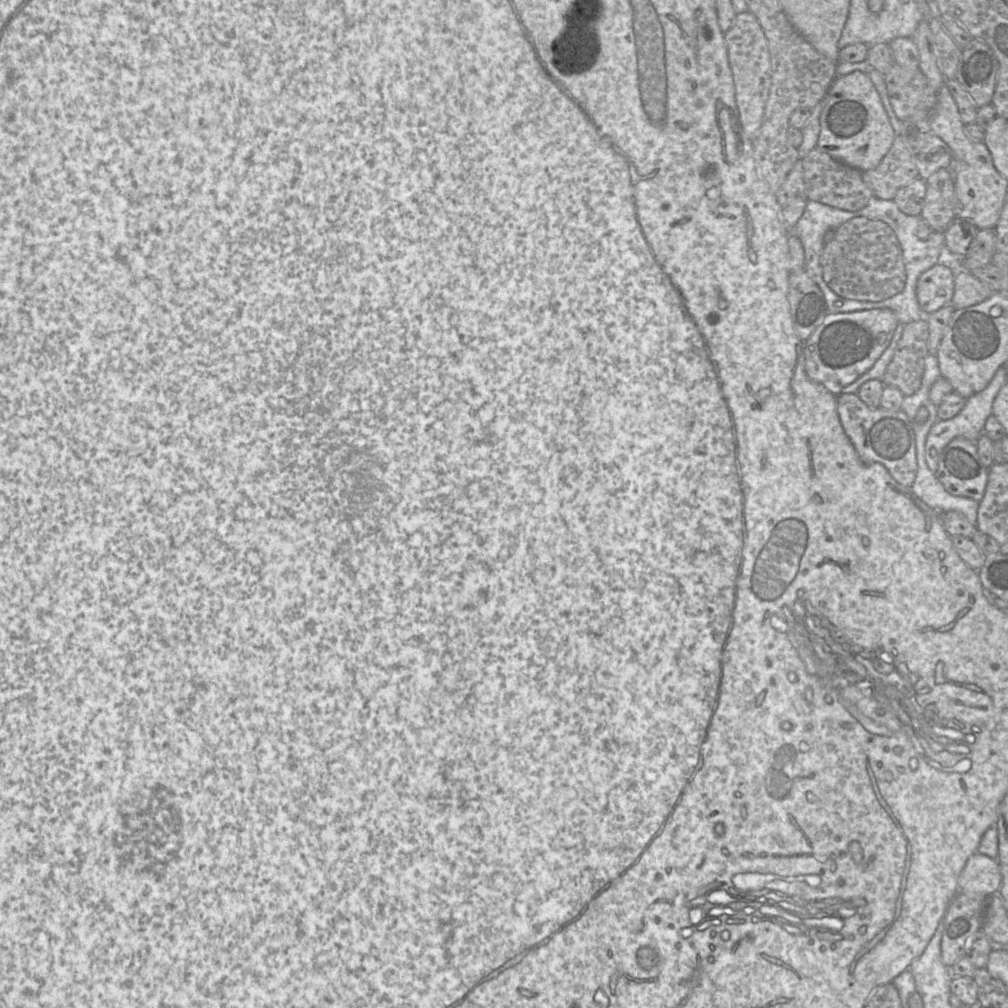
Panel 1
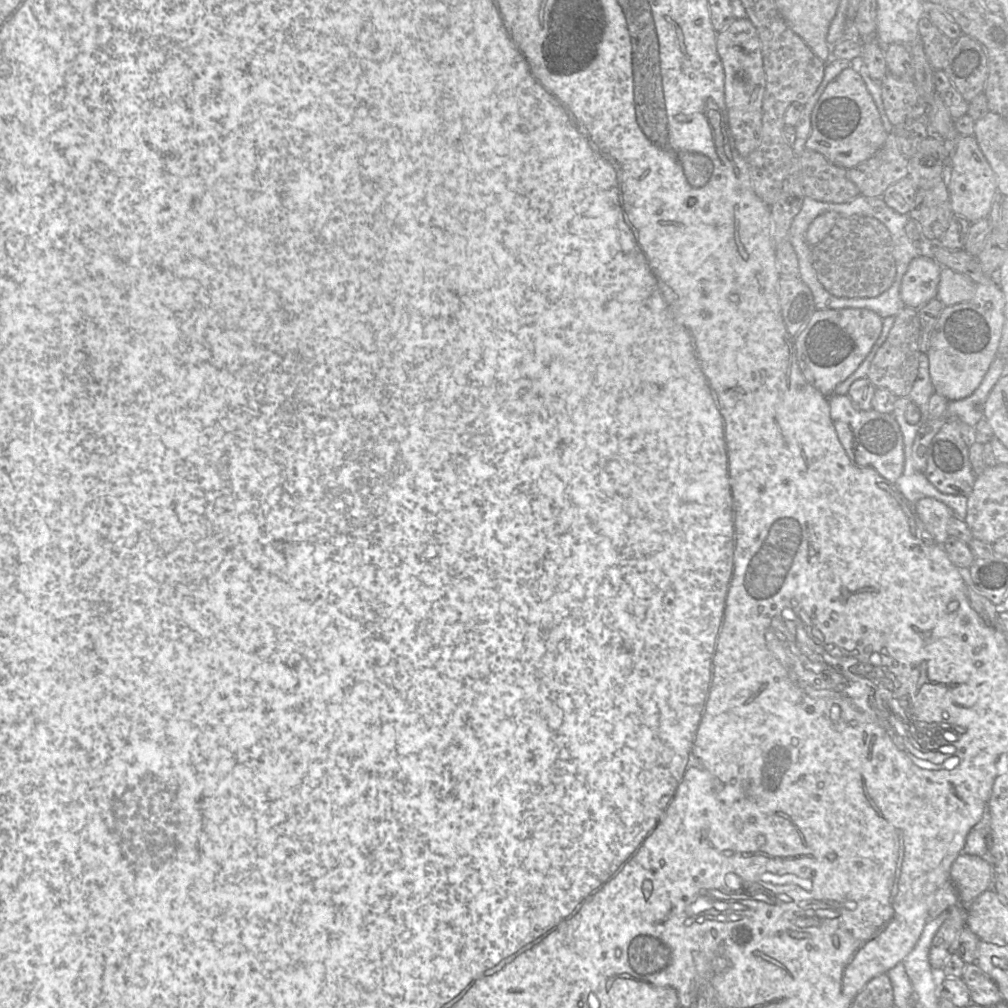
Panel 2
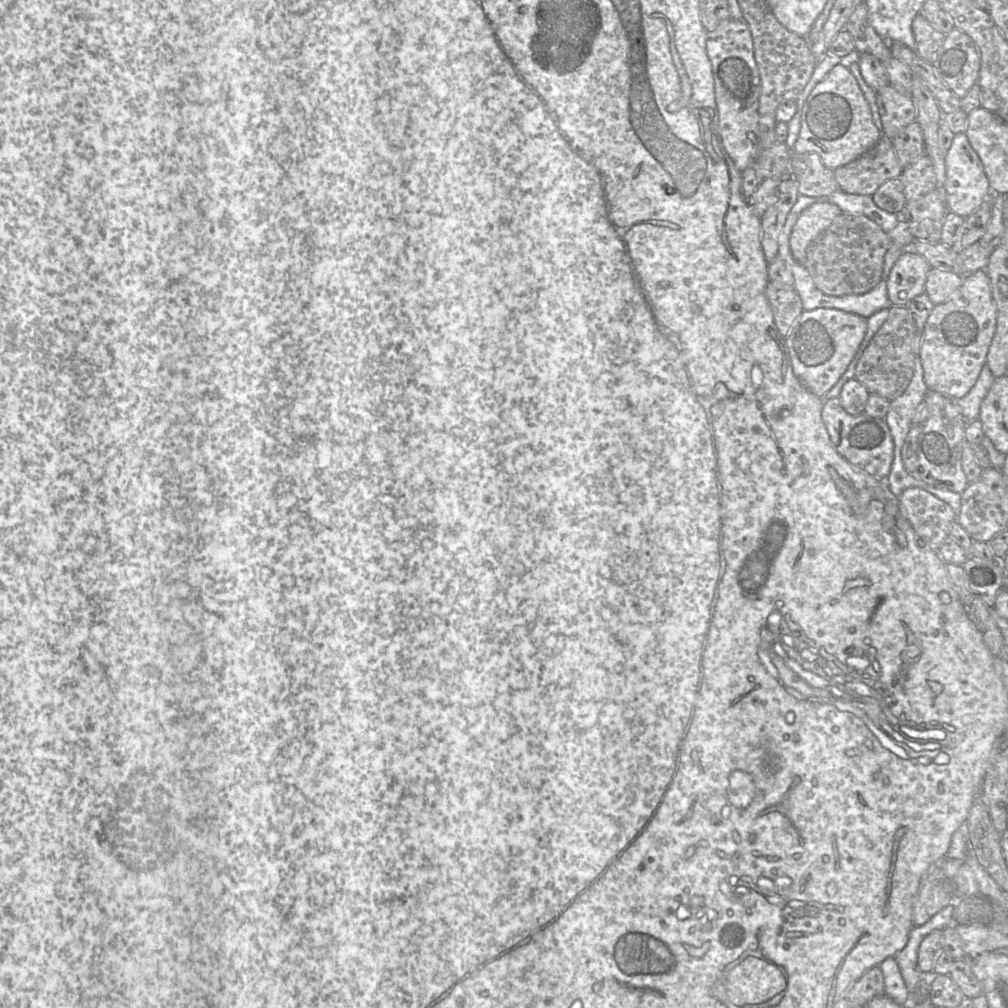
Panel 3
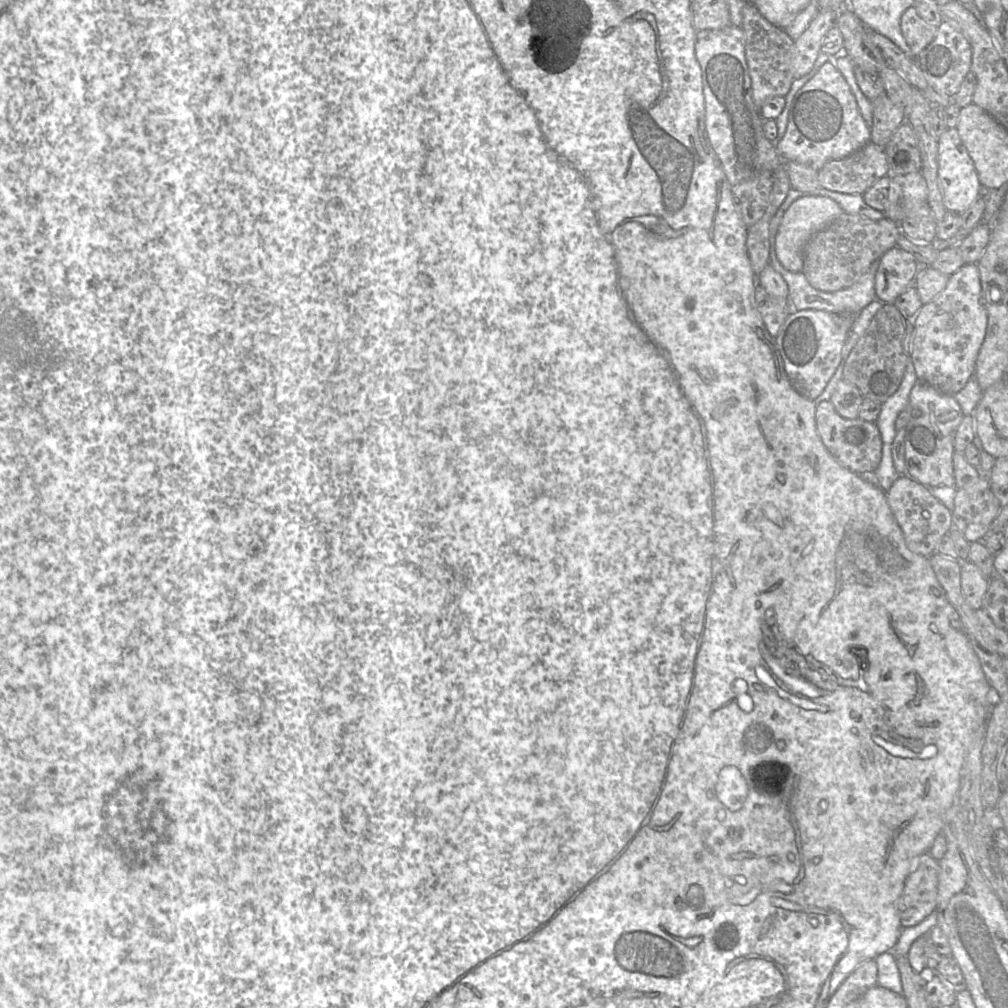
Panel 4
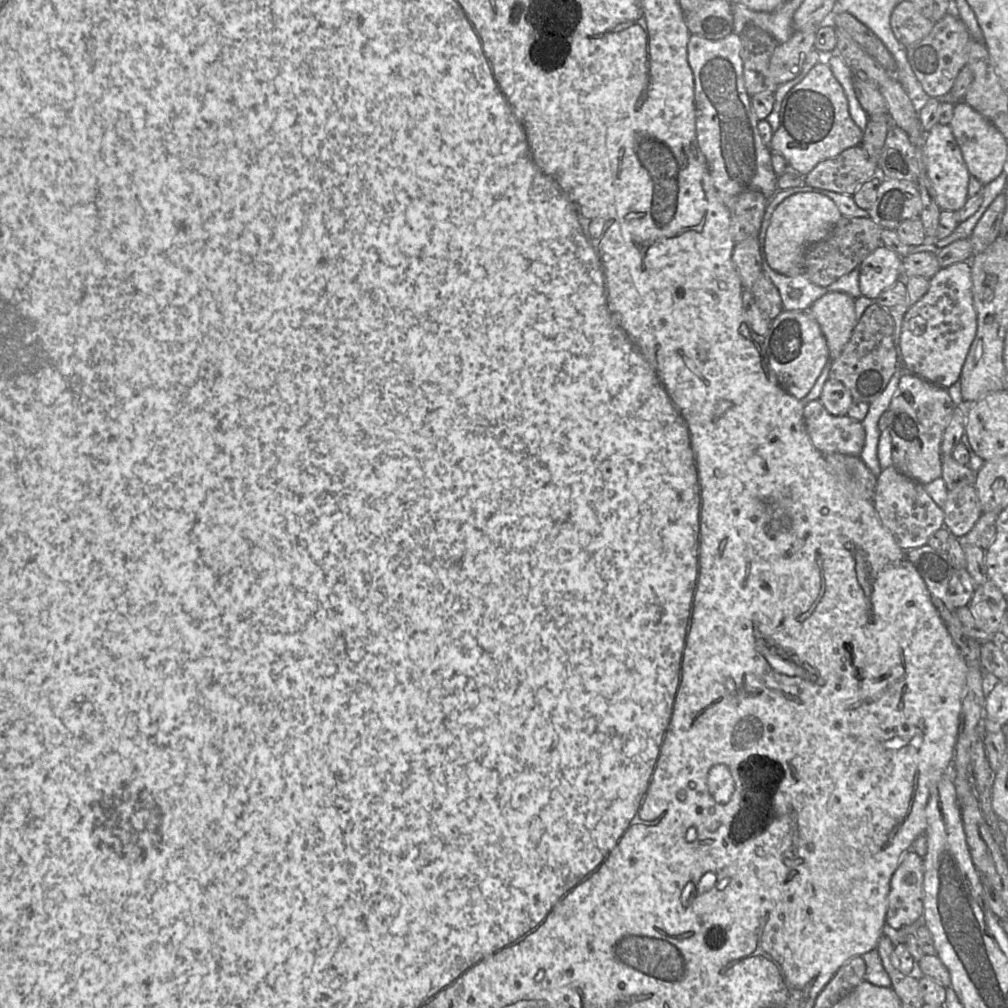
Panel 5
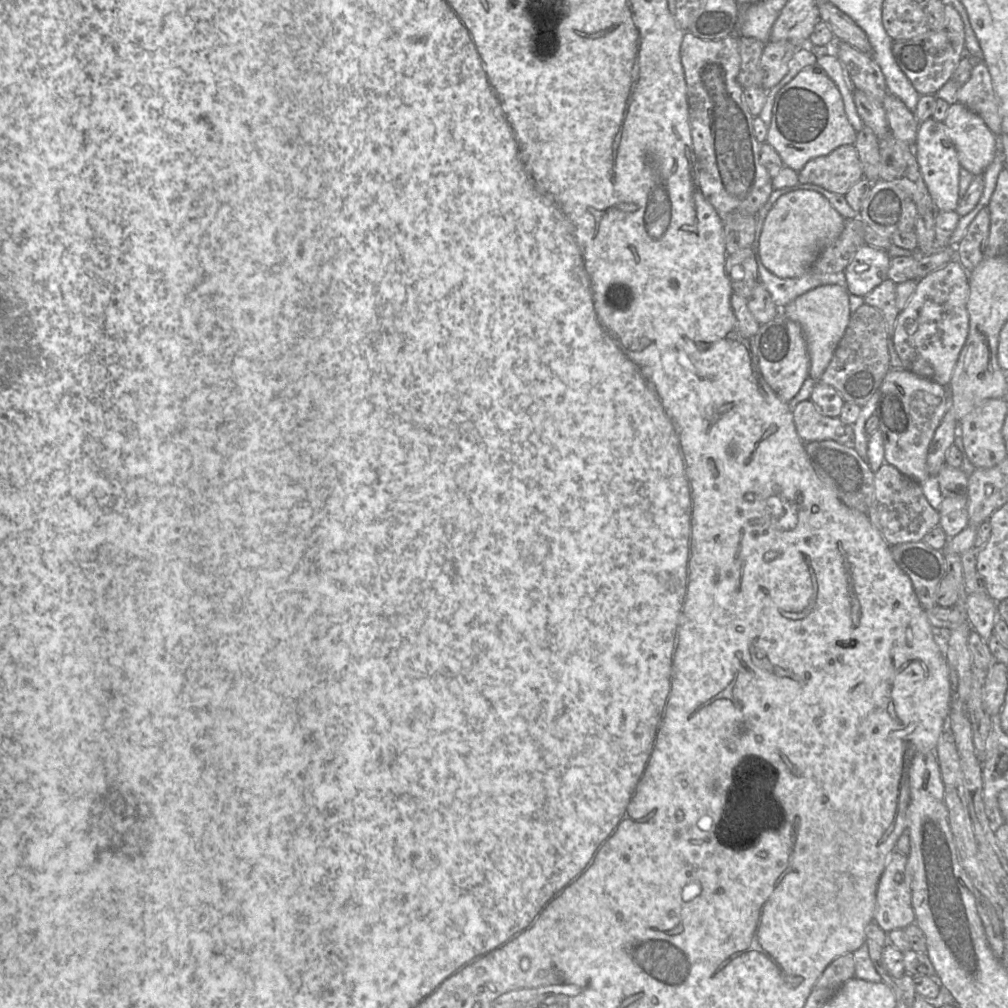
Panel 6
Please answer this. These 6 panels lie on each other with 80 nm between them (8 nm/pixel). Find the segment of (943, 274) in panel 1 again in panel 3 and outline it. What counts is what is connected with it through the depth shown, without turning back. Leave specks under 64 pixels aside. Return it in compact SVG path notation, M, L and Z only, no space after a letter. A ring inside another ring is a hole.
M903 252L886 279L891 304L905 307L913 298L925 293L925 283L932 266L916 252Z

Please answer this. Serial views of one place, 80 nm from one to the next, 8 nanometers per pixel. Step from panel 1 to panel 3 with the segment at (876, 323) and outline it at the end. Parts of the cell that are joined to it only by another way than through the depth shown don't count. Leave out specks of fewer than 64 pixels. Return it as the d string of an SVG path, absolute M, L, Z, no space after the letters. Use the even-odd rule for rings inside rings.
M833 308L803 310L784 339L789 363L801 384L823 397L840 379L855 357L867 331L867 318Z

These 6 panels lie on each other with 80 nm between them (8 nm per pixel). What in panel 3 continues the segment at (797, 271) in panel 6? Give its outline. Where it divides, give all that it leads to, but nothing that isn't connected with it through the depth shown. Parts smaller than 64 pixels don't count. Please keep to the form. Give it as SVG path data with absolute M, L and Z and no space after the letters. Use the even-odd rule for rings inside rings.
M817 202L799 215L789 238L791 253L797 263L805 265L808 247L841 214L835 204Z

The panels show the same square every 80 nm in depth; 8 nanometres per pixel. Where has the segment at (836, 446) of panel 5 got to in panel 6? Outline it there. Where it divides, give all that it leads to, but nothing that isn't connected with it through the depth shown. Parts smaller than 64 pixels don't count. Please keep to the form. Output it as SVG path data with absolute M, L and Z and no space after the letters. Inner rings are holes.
M809 400L797 403L792 413L797 434L806 442L833 440L850 445L854 441L852 425L844 424L839 417L823 415Z

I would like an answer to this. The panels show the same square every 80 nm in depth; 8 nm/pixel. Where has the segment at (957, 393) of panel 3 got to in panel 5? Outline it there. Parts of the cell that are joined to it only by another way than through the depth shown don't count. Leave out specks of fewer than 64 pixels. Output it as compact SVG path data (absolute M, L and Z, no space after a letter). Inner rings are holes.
M970 261L941 268L929 279L928 291L904 314L900 348L908 369L933 384L949 389L959 381L977 332Z

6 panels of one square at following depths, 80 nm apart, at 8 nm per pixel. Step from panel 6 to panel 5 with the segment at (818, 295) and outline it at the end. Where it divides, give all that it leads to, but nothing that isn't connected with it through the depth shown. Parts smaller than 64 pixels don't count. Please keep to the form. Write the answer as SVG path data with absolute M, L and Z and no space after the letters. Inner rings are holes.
M827 292L810 306L808 313L817 321L821 328L829 350L828 362L832 365L848 343L856 325L854 299L843 292Z

